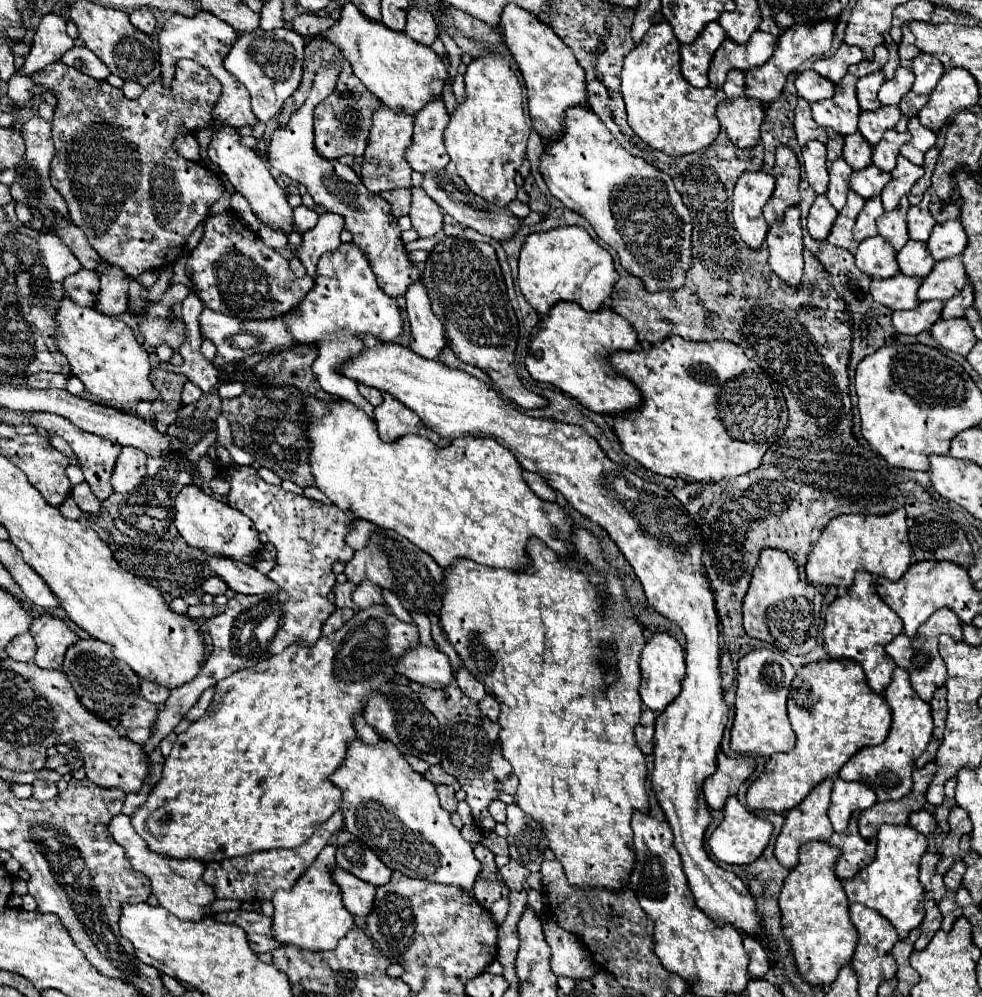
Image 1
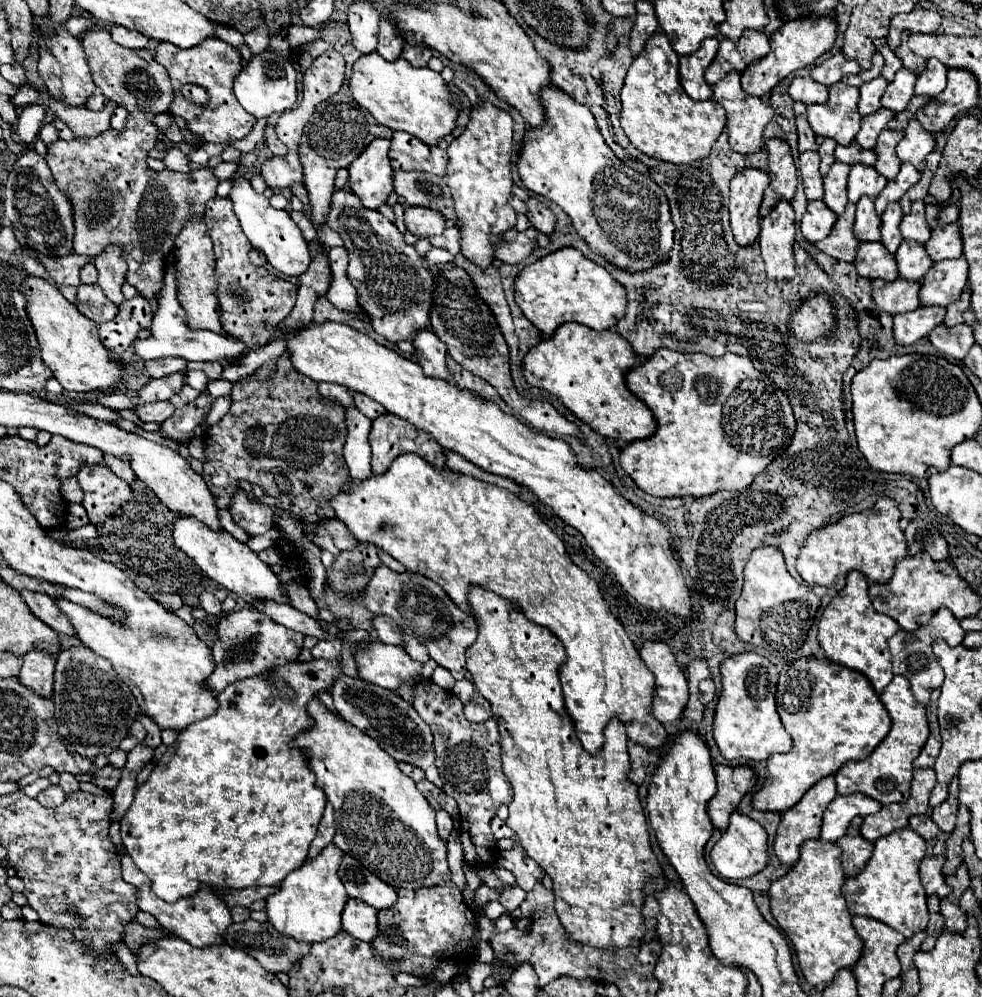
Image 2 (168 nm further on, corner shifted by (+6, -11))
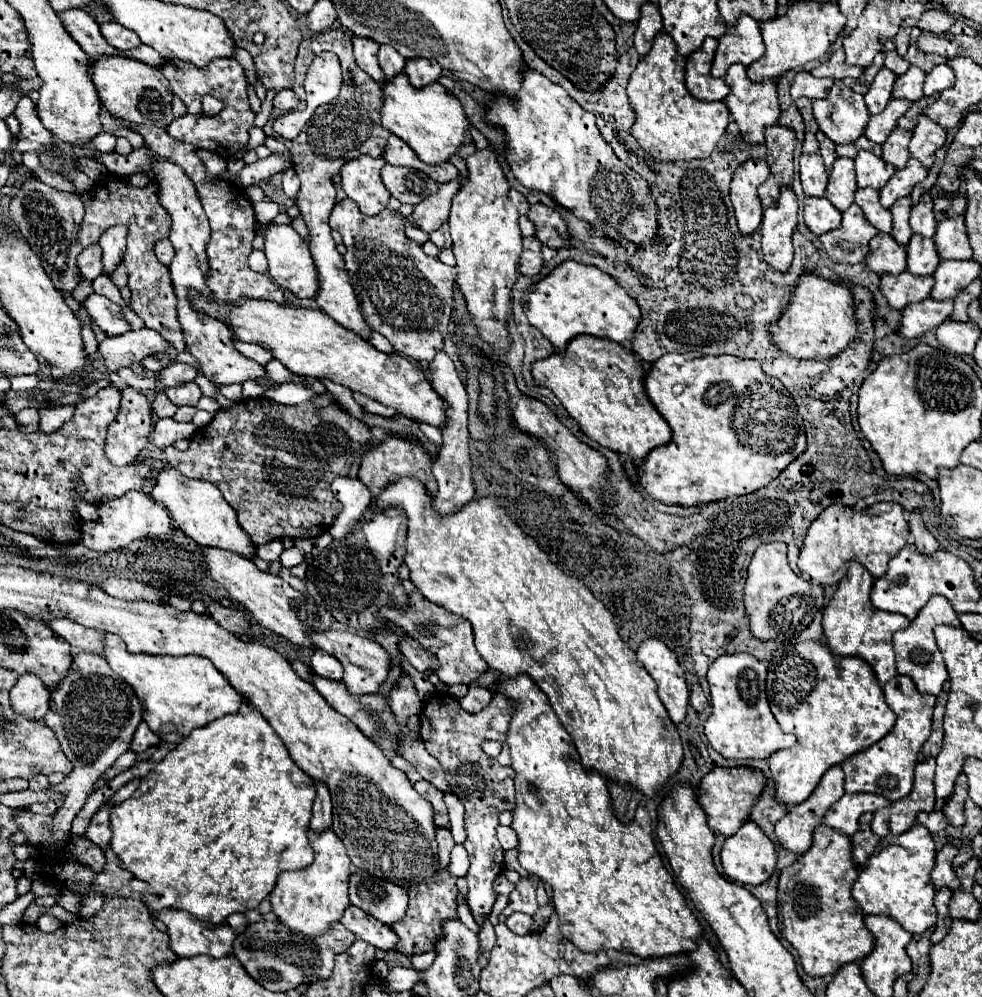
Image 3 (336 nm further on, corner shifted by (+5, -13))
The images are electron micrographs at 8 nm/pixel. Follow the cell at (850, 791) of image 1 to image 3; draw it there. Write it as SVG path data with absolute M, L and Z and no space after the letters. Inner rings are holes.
M844 794L836 804L830 806L824 816L824 824L852 836L858 830L858 820L864 812L876 812L888 804L890 800L878 794Z

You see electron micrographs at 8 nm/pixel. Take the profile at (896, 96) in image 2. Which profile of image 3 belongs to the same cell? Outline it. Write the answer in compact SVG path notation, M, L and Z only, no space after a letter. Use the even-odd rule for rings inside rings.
M910 66L906 74L898 76L896 84L894 84L894 98L906 98L912 102L918 102L924 94L922 94L922 84L924 84L926 72L918 66Z

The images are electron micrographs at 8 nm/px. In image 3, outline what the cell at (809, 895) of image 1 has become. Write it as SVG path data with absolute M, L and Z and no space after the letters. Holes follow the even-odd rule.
M820 824L814 830L814 842L808 852L804 852L794 864L782 870L778 884L778 920L782 936L796 948L804 972L810 976L834 974L840 966L848 962L860 962L874 948L874 936L864 924L864 912L852 898L852 884L858 878L858 868L852 862L852 838L844 832L832 830Z

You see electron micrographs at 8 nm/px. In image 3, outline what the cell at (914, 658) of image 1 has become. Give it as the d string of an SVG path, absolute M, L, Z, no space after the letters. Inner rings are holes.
M932 596L928 600L928 604L918 612L918 616L910 622L910 626L906 630L898 630L894 634L894 650L896 650L896 668L898 668L898 674L908 674L916 688L920 692L926 692L926 694L938 694L948 678L948 670L946 670L946 664L942 660L942 654L936 646L936 640L934 640L934 632L932 628L934 626L940 626L940 624L948 624L948 626L960 626L960 620L952 608L952 604L944 598L944 596Z

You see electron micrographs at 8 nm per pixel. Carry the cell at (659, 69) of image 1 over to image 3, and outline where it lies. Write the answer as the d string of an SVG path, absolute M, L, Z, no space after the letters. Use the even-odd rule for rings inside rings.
M660 32L652 44L648 56L640 60L636 70L630 76L628 98L636 114L632 126L632 136L652 154L658 162L670 160L692 160L706 158L722 138L730 112L724 102L700 102L692 98L684 82L686 76L686 58L678 54L672 36Z

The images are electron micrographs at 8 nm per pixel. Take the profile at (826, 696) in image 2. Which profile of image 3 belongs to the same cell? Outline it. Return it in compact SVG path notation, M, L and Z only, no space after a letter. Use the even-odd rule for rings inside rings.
M822 642L778 644L768 662L766 694L780 728L798 738L792 748L774 752L768 758L776 782L776 800L788 806L804 802L830 766L882 740L896 722L872 666L858 656L836 656ZM784 686L796 686L794 694L778 694Z

